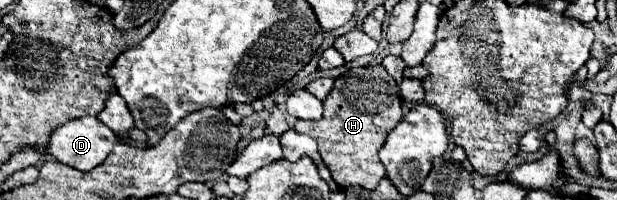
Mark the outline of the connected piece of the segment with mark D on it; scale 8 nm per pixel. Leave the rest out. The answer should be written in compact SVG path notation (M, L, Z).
M82 116L80 120L70 120L68 124L62 124L56 132L52 132L50 142L48 142L48 154L54 156L62 164L88 172L106 160L114 144L116 144L114 132L108 126L104 126L98 120L98 116Z

